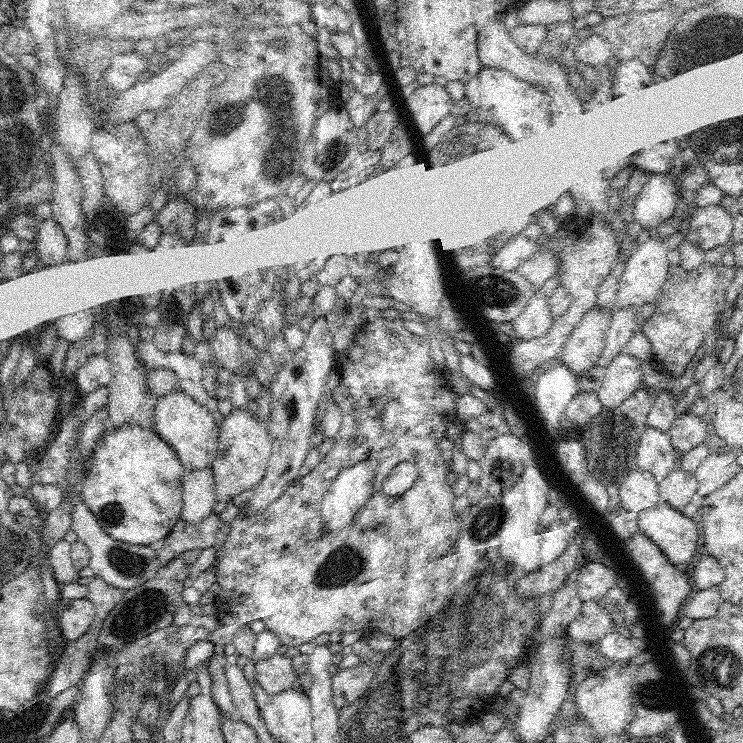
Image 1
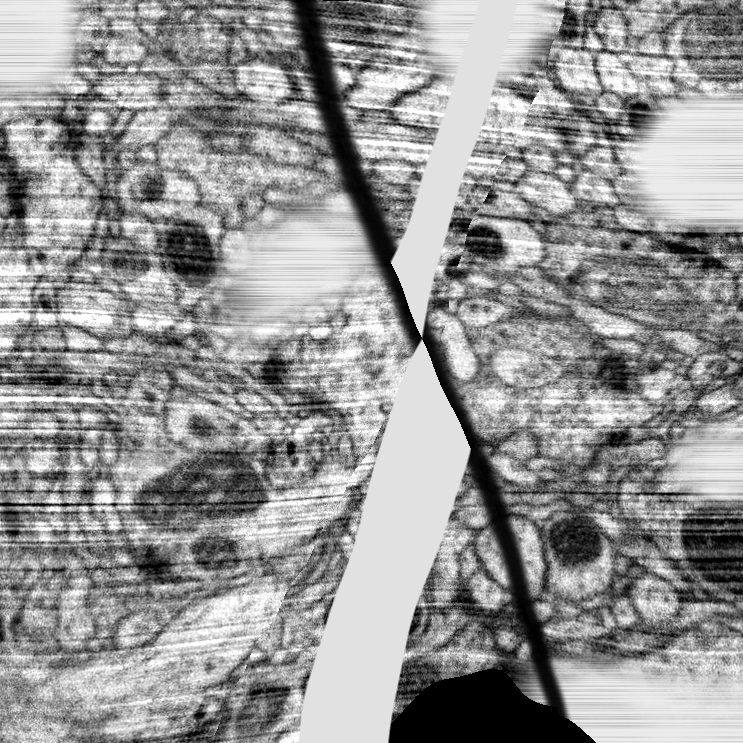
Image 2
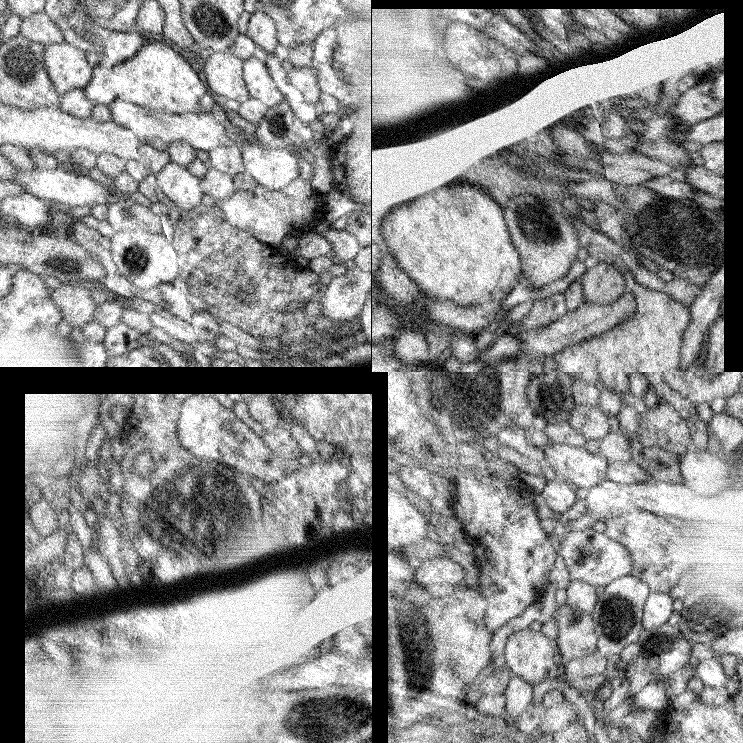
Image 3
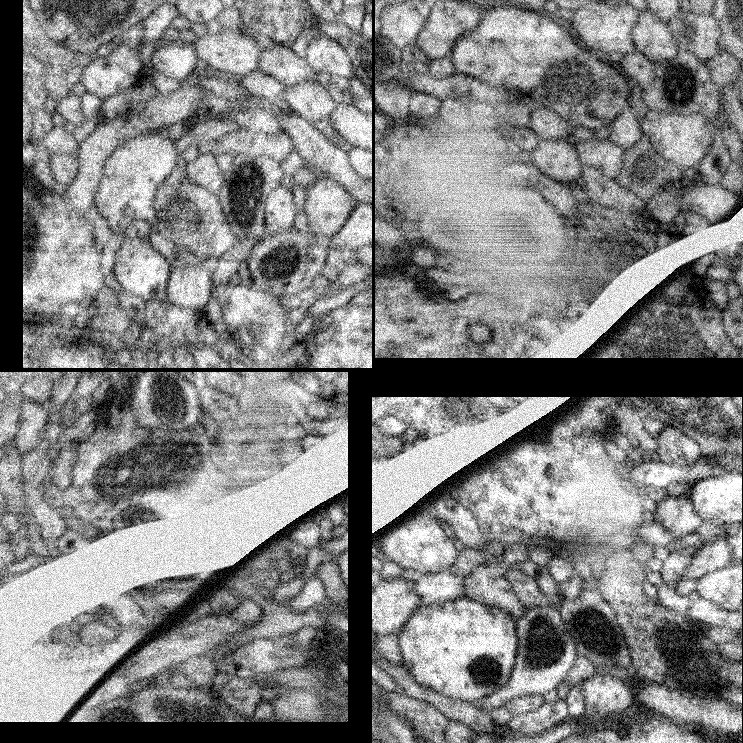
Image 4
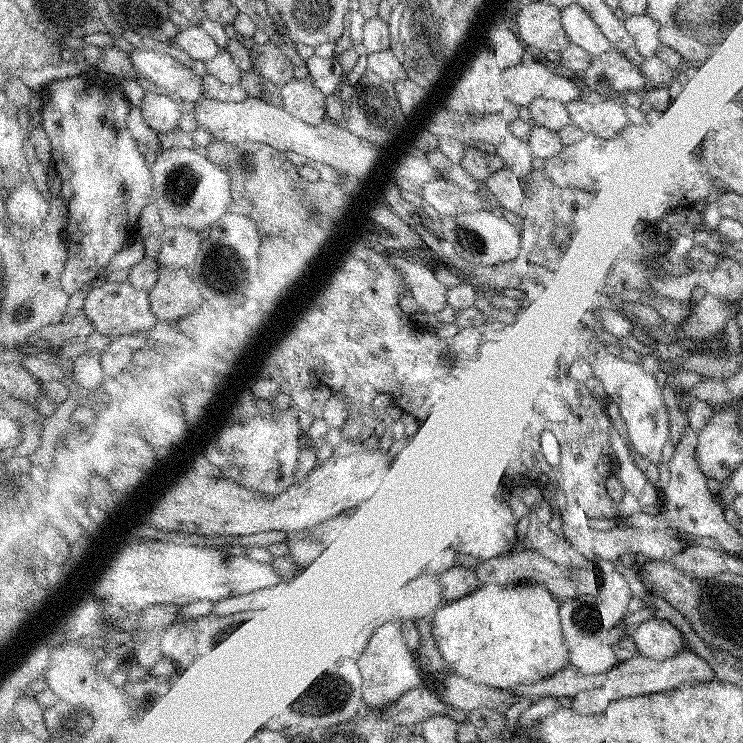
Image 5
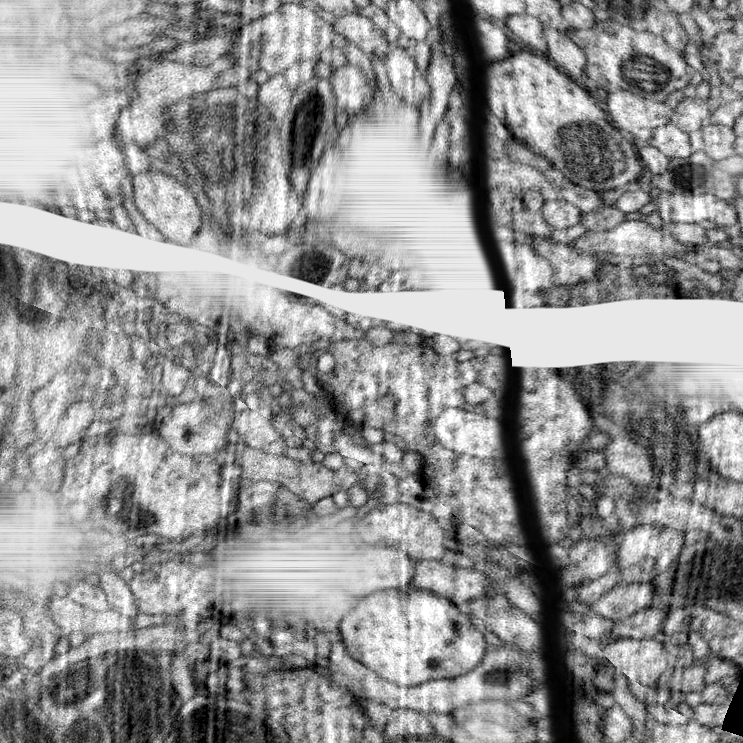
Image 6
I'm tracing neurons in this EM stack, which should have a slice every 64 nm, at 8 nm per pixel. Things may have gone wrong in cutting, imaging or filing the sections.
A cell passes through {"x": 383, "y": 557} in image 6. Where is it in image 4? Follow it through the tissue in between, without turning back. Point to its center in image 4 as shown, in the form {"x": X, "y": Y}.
{"x": 385, "y": 609}

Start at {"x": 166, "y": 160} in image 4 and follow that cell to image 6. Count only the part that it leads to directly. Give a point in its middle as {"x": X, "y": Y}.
{"x": 164, "y": 84}

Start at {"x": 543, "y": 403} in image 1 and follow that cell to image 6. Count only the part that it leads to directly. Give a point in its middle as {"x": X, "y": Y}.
{"x": 403, "y": 73}

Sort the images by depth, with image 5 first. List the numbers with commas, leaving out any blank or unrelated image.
5, 3, 2, 4, 1, 6

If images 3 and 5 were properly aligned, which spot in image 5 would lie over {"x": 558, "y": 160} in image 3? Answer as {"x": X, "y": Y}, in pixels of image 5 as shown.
{"x": 611, "y": 515}

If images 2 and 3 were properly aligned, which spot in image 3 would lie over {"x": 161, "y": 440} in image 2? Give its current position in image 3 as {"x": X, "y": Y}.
{"x": 167, "y": 444}

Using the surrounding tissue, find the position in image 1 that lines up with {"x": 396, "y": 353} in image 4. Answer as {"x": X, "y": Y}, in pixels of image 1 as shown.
{"x": 372, "y": 413}

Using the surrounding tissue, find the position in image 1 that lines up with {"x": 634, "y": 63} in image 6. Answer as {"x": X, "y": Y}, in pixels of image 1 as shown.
{"x": 727, "y": 656}

